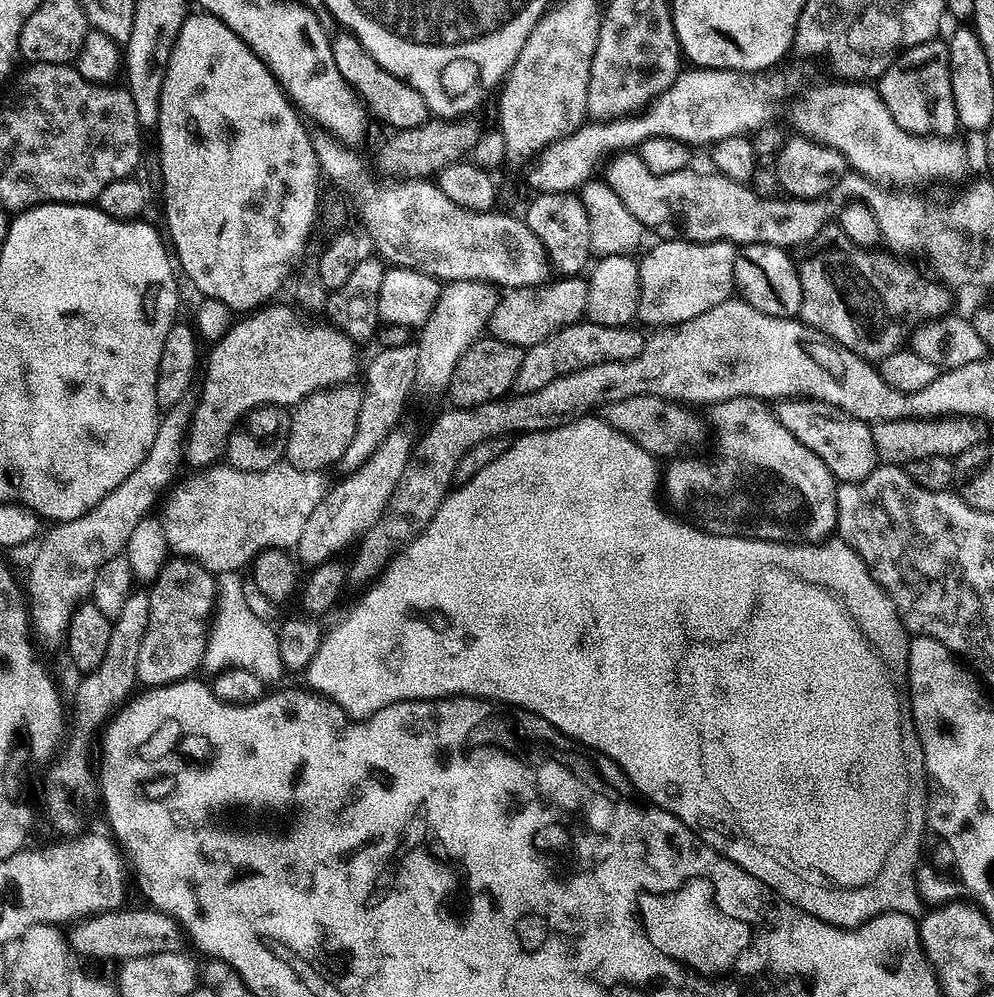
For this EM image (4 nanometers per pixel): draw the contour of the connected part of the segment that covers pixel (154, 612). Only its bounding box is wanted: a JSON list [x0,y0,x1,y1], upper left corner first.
[137,558,217,689]

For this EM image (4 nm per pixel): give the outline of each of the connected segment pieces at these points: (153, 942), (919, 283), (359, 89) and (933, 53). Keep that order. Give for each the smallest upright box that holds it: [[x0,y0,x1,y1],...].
[[70,906,186,962],[798,226,953,362],[331,30,430,130],[878,39,959,137]]

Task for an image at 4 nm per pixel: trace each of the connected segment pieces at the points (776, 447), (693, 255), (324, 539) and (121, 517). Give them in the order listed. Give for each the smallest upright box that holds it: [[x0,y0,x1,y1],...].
[[662,396,838,544],[638,240,737,326],[294,430,413,569],[26,395,197,648]]

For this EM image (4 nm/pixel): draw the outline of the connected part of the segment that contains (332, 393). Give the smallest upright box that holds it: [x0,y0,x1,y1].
[284,383,363,473]

